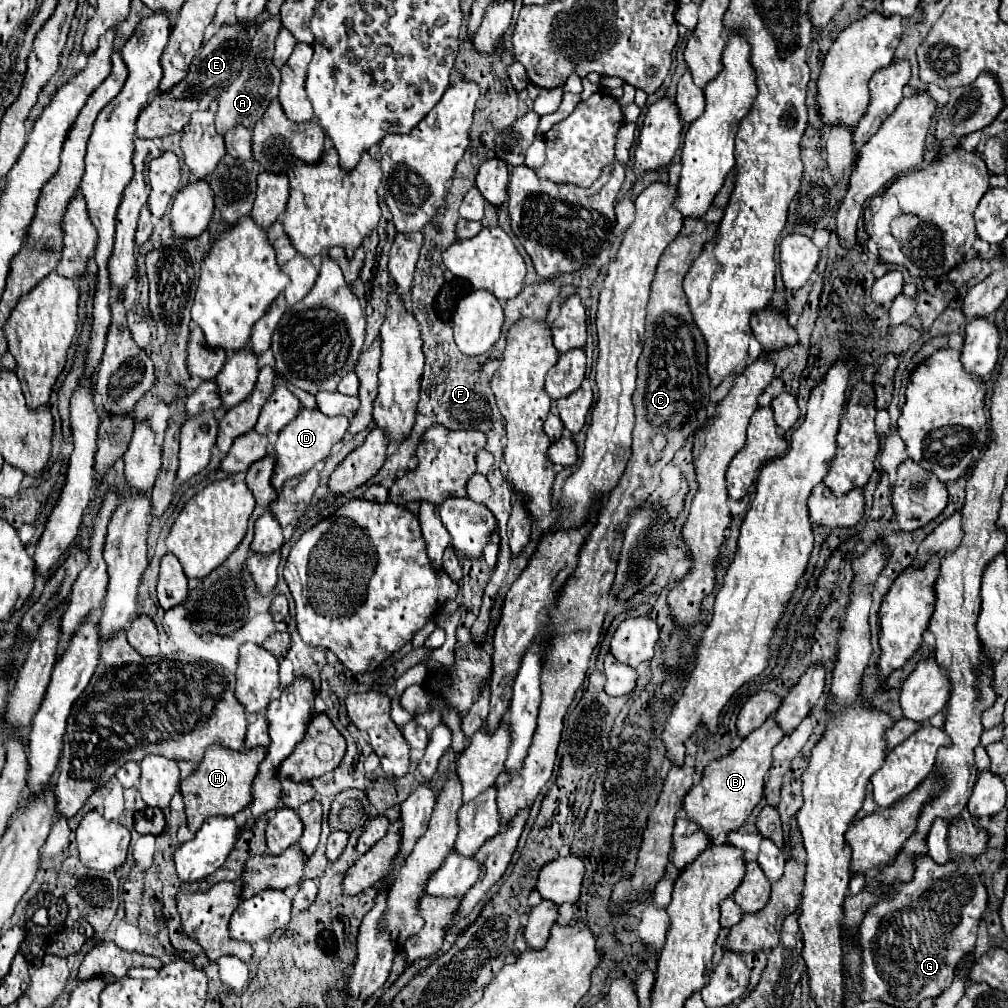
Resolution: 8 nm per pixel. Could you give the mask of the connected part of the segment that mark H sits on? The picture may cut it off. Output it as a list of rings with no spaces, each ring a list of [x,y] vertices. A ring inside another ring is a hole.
[[[210,746],[206,750],[204,760],[200,766],[184,780],[180,780],[180,790],[184,794],[186,804],[186,816],[188,816],[188,828],[192,832],[198,832],[206,818],[210,816],[234,816],[242,808],[246,808],[252,802],[252,786],[254,776],[258,776],[258,766],[266,756],[266,748],[254,748],[254,750],[226,750],[224,746]]]

